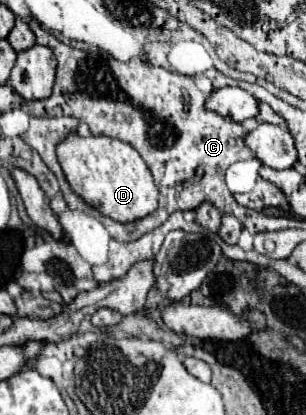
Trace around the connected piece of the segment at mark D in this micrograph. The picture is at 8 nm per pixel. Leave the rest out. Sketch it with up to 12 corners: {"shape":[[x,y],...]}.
{"shape":[[74,132],[56,152],[70,188],[128,224],[158,208],[132,146]]}

